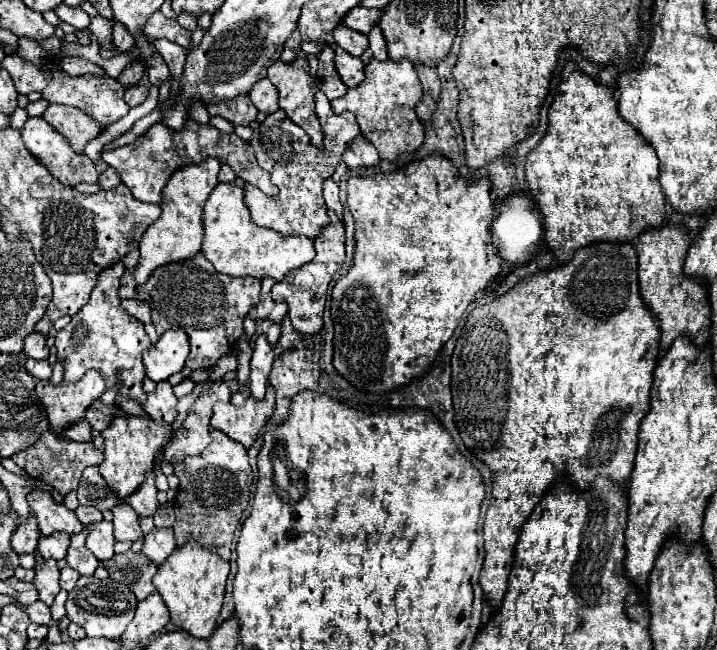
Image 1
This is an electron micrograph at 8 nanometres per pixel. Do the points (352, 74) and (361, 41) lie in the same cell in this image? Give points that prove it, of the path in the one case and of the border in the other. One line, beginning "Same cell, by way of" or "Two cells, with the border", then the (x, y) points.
Two cells, with the border (333, 33), (335, 42), (341, 48), (343, 48), (343, 50), (346, 50), (349, 54), (351, 54), (351, 56), (360, 57)

